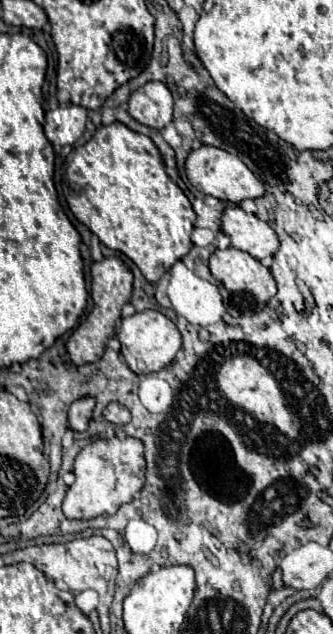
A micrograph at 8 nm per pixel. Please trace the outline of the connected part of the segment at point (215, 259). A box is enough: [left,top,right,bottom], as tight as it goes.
[209,248,277,316]

